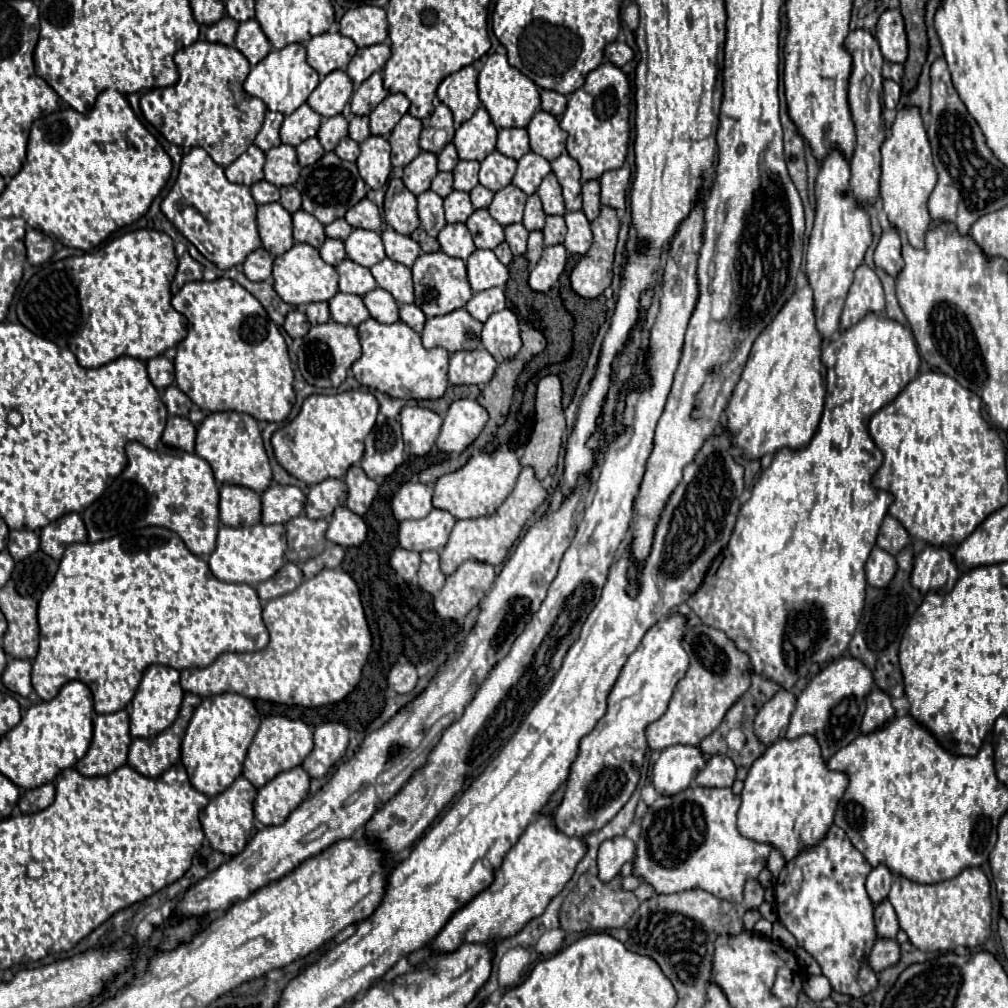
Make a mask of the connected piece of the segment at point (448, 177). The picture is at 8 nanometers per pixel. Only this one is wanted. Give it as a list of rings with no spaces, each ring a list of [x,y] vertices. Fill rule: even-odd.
[[[439,172],[431,182],[431,190],[437,192],[441,198],[445,198],[453,190],[453,174],[451,172]]]

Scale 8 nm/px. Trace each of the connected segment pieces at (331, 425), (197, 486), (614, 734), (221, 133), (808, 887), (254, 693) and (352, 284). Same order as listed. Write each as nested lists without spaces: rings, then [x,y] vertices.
[[[364,389],[333,396],[309,396],[303,402],[301,412],[273,434],[271,444],[275,458],[289,474],[309,486],[327,478],[345,478],[347,470],[363,456],[363,440],[375,426],[377,412],[377,398]]]
[[[129,442],[125,450],[129,458],[127,468],[113,480],[113,484],[101,494],[101,498],[97,498],[83,512],[83,522],[87,526],[89,540],[99,542],[143,526],[163,526],[177,532],[193,554],[209,556],[215,550],[215,538],[219,530],[219,486],[213,478],[211,466],[197,454],[189,454],[185,450],[175,450],[169,446],[149,450],[139,442]]]
[[[671,614],[669,618],[657,622],[647,630],[643,636],[639,648],[627,658],[615,686],[611,688],[607,696],[607,712],[605,716],[597,722],[597,726],[581,740],[579,744],[579,756],[571,764],[567,782],[565,782],[565,794],[559,806],[553,812],[555,818],[555,828],[567,836],[577,836],[585,838],[591,832],[601,830],[631,798],[631,794],[637,788],[637,782],[641,778],[641,766],[645,762],[647,754],[647,740],[645,740],[645,728],[653,720],[661,718],[667,710],[667,704],[671,700],[671,694],[675,690],[675,684],[683,674],[687,672],[687,654],[681,646],[683,638],[683,628],[685,628],[685,618],[681,614]]]
[[[199,40],[187,48],[181,48],[175,54],[175,64],[179,70],[179,80],[175,86],[155,88],[141,96],[141,112],[145,120],[151,122],[171,144],[177,144],[179,148],[201,146],[219,166],[229,166],[247,150],[253,134],[261,130],[263,116],[267,112],[265,104],[259,98],[253,98],[243,90],[243,82],[251,70],[251,64],[237,48],[225,44],[211,44],[207,40]]]
[[[833,824],[819,844],[803,848],[785,864],[775,884],[779,920],[797,938],[799,946],[819,962],[833,990],[855,998],[869,994],[879,984],[877,976],[859,976],[867,958],[865,946],[873,944],[877,938],[873,902],[865,890],[869,872],[871,864],[851,844],[847,834]]]
[[[321,570],[315,578],[305,580],[297,590],[269,600],[263,608],[263,622],[271,634],[267,648],[259,652],[227,652],[221,654],[211,666],[207,668],[189,668],[181,670],[181,686],[183,690],[197,694],[197,696],[215,696],[223,692],[237,692],[249,698],[271,700],[277,704],[287,706],[305,706],[305,708],[319,708],[327,704],[341,702],[361,678],[363,664],[371,652],[371,632],[365,620],[365,612],[361,606],[361,596],[355,580],[341,570]]]
[[[345,258],[339,266],[339,290],[347,292],[347,294],[357,294],[357,296],[365,296],[367,292],[377,288],[377,282],[373,278],[373,274],[369,272],[369,268],[355,264],[353,260]]]

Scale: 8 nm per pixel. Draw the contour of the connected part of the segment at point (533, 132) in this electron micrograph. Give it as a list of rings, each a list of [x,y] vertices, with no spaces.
[[[539,110],[529,126],[527,126],[529,138],[531,138],[531,150],[549,162],[555,160],[559,154],[565,152],[565,140],[567,132],[561,130],[557,118],[545,110]]]

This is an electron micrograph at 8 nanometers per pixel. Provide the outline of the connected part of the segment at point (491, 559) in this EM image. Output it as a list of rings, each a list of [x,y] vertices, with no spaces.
[[[523,468],[513,492],[507,496],[507,500],[493,514],[481,516],[481,518],[457,520],[457,524],[449,536],[449,542],[441,554],[443,574],[447,574],[447,576],[453,574],[467,560],[479,560],[479,562],[487,562],[493,566],[501,564],[507,558],[511,546],[517,542],[525,522],[535,514],[535,510],[539,508],[539,504],[543,504],[545,498],[547,498],[547,490],[535,478],[533,468]]]

